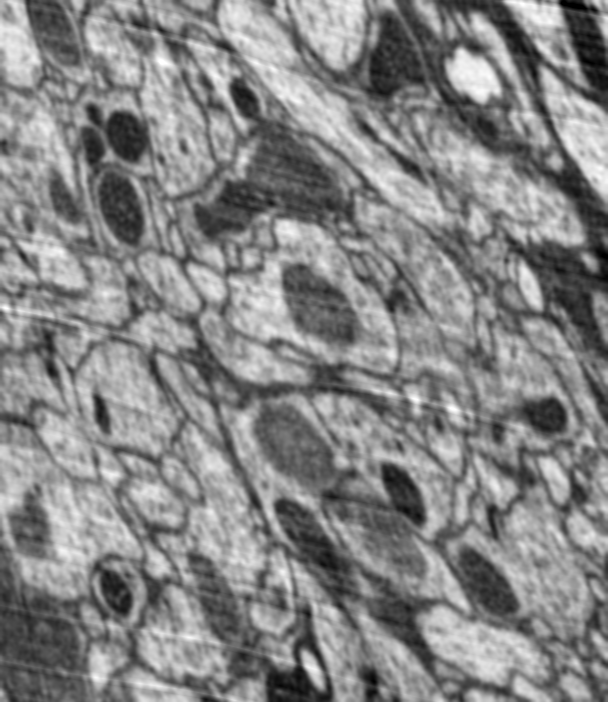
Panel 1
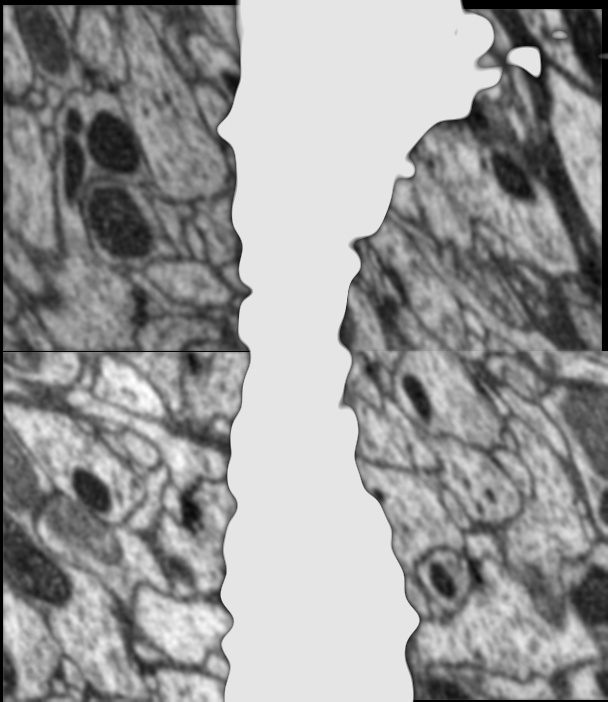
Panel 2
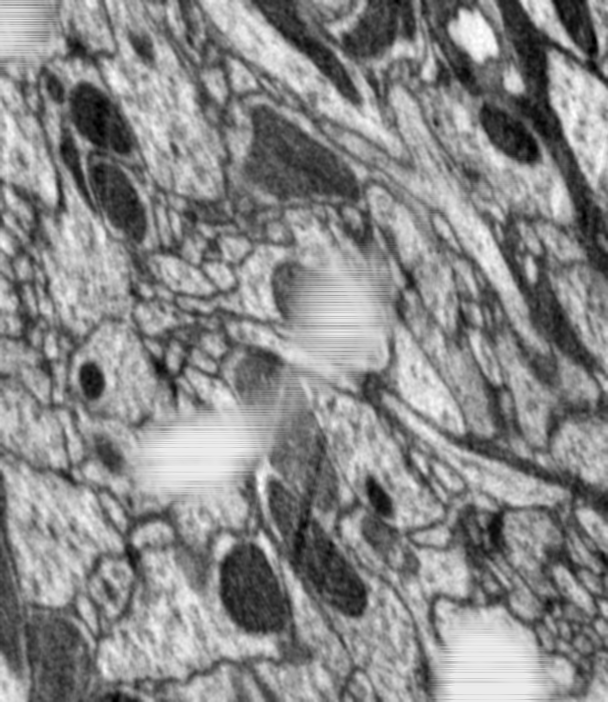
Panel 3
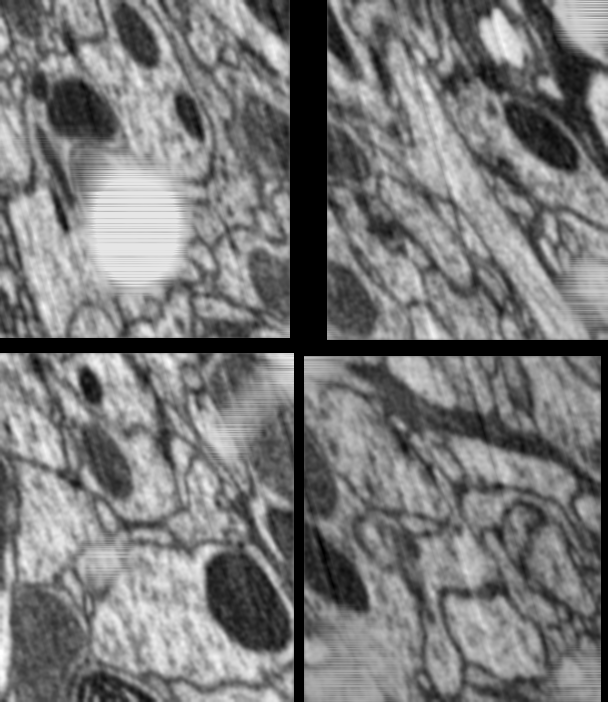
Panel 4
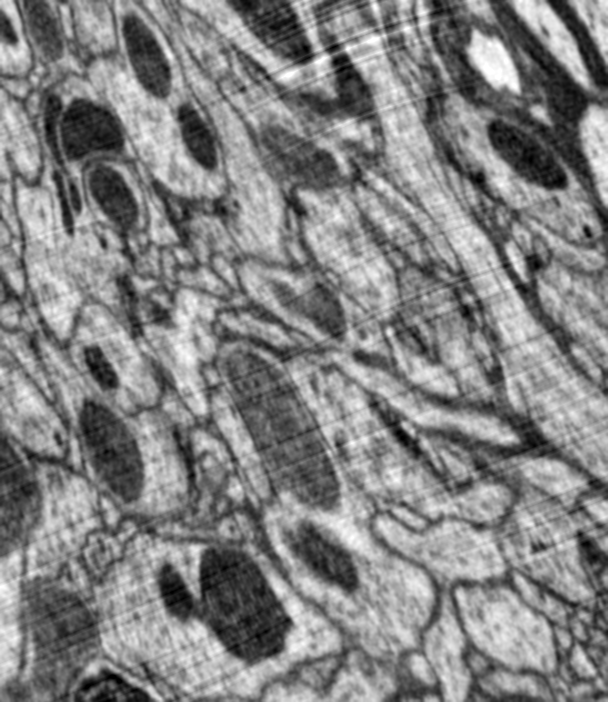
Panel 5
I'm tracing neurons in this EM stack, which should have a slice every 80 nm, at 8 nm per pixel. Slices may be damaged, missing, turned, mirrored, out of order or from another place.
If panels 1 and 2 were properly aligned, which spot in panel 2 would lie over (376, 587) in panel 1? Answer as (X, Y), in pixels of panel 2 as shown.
(72, 580)

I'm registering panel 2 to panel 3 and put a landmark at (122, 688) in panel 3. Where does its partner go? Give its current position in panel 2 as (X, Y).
(447, 662)

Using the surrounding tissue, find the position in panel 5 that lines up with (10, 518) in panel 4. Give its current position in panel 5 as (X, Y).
(22, 516)

